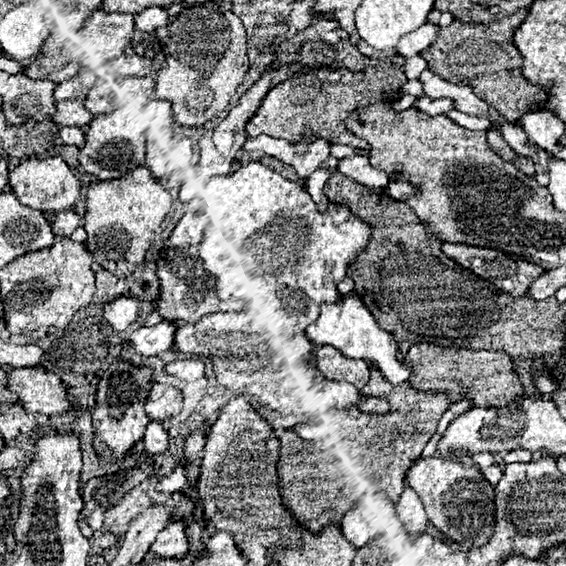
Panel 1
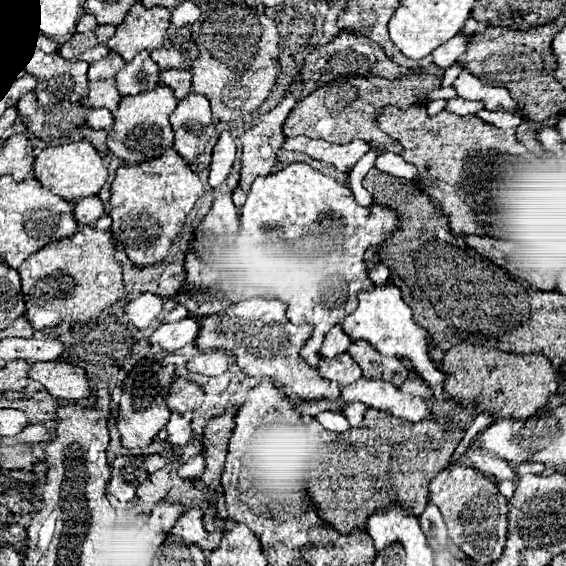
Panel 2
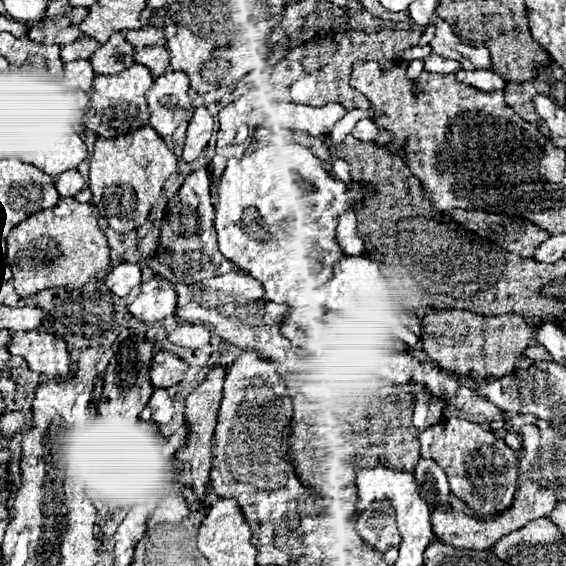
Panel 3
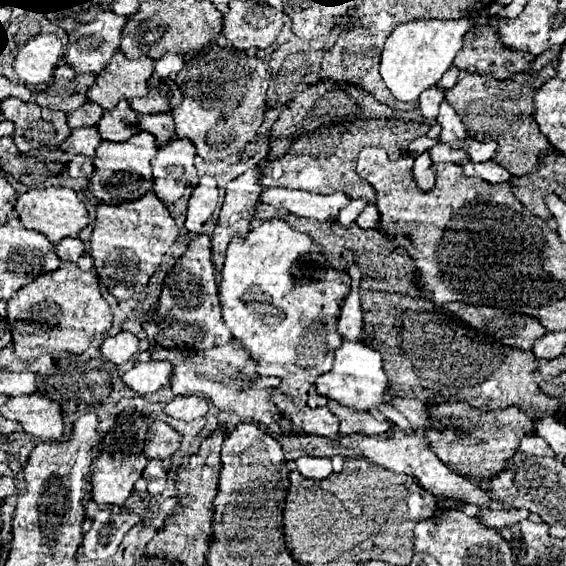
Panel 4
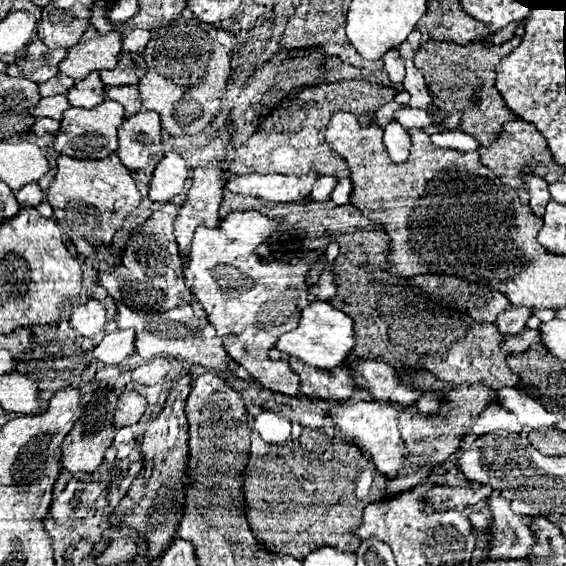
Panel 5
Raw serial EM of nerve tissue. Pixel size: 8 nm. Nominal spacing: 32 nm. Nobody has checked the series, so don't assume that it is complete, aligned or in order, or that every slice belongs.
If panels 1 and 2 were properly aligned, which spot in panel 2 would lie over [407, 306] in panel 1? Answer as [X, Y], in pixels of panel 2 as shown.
[443, 298]

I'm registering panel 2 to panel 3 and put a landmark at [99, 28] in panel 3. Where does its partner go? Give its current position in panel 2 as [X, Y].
[123, 46]

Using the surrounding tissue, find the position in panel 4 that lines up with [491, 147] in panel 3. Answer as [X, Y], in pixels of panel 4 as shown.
[497, 240]

